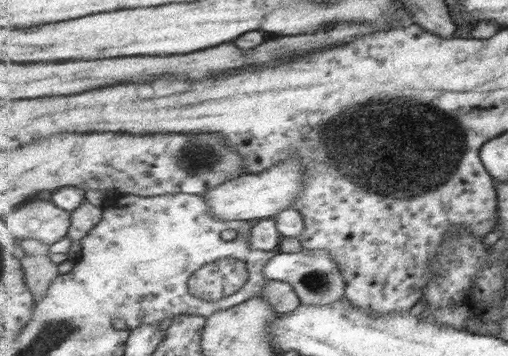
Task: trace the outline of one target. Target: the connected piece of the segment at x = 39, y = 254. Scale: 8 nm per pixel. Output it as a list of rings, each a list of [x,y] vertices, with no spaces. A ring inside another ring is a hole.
[[[27,248],[24,268],[28,286],[36,294],[36,301],[42,300],[47,295],[49,286],[61,275],[58,265],[52,262],[52,258],[44,249]]]

